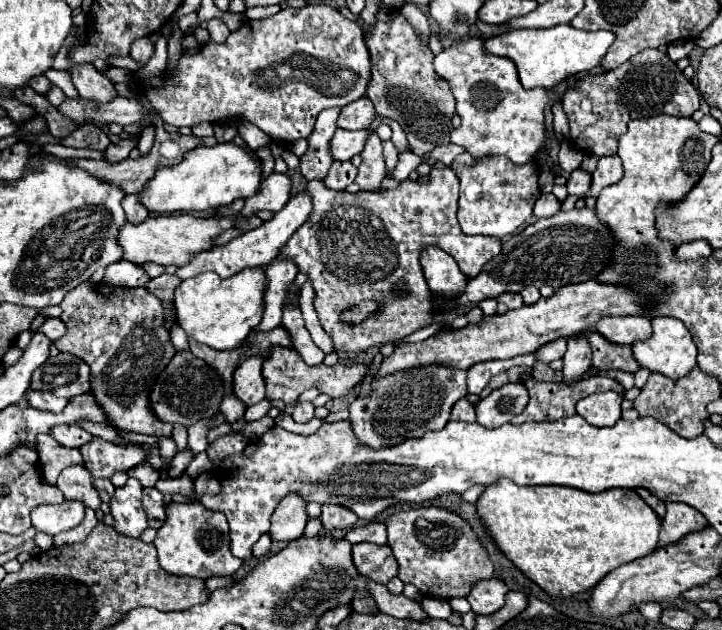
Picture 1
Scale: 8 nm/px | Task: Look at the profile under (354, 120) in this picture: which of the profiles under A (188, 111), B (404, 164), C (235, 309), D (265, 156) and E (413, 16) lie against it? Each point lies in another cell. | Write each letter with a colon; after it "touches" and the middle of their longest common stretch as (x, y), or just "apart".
A: touches (352, 101)
B: apart
C: apart
D: apart
E: apart

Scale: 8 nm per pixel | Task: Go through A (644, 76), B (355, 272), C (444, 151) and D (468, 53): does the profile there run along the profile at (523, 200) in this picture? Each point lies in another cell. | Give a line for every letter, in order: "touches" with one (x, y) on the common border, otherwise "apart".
A: apart
B: touches (457, 211)
C: touches (456, 157)
D: touches (502, 155)

